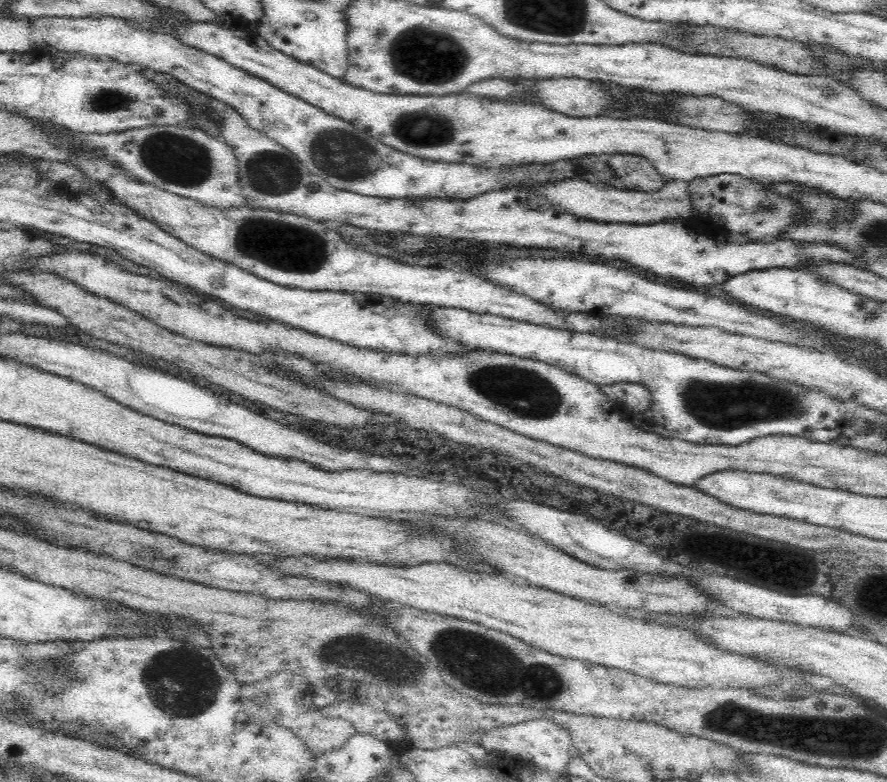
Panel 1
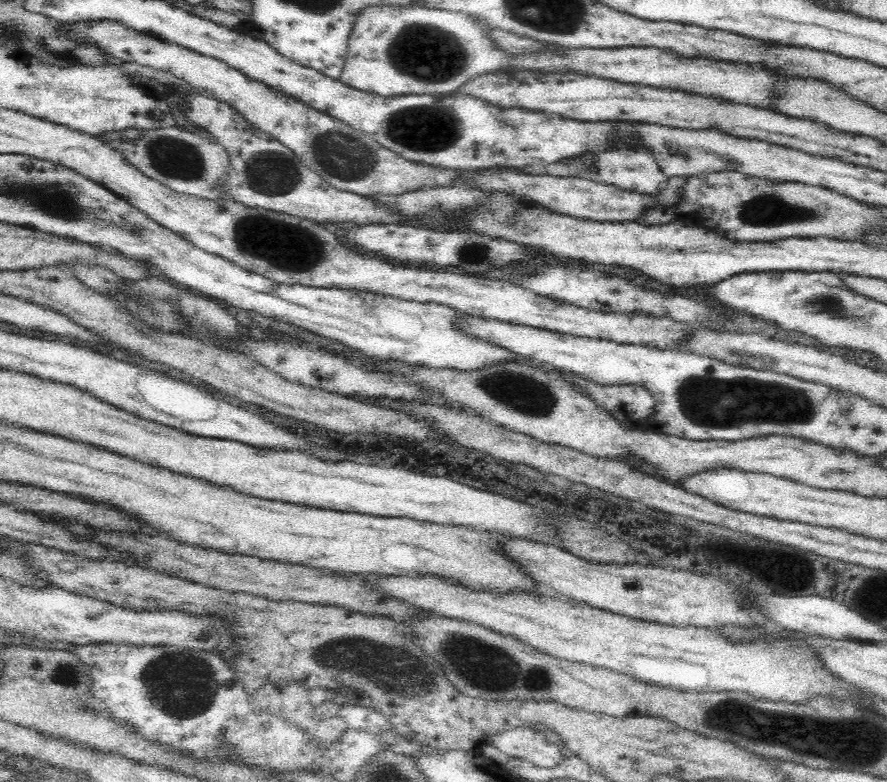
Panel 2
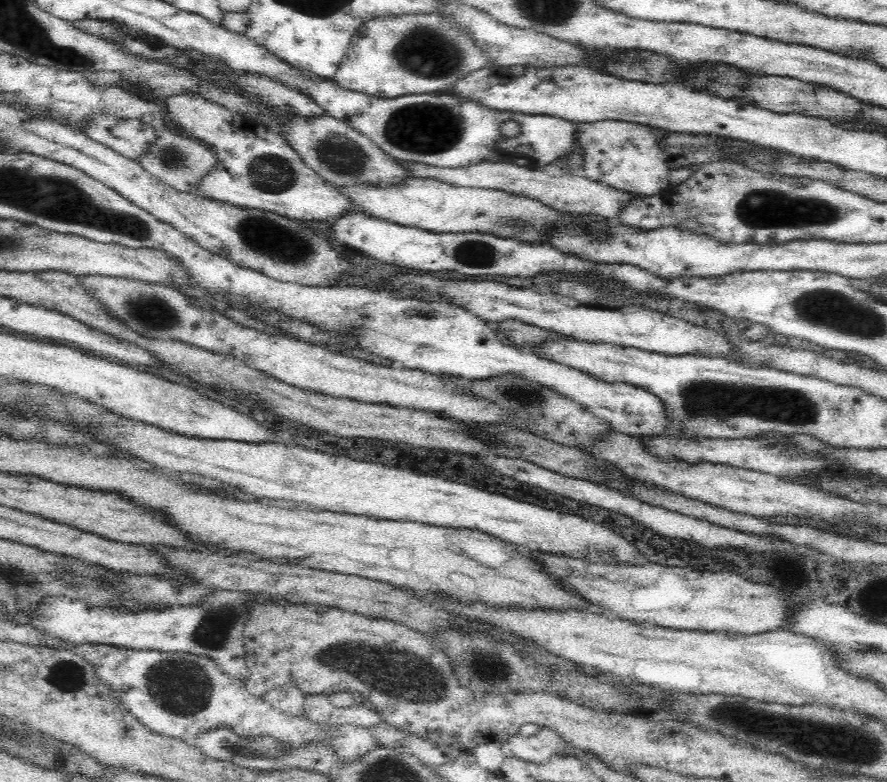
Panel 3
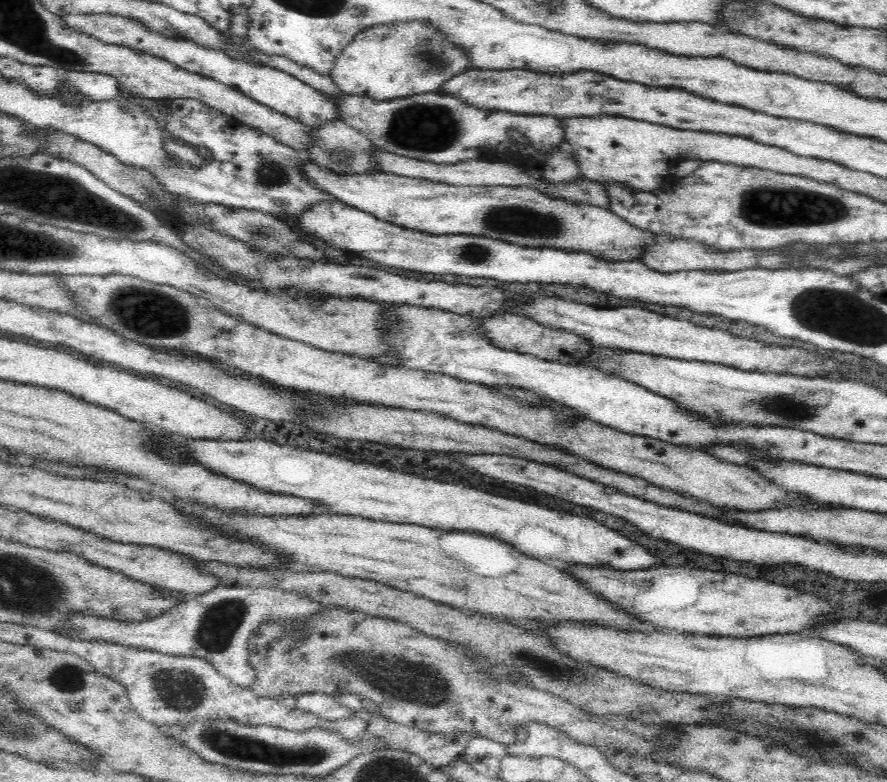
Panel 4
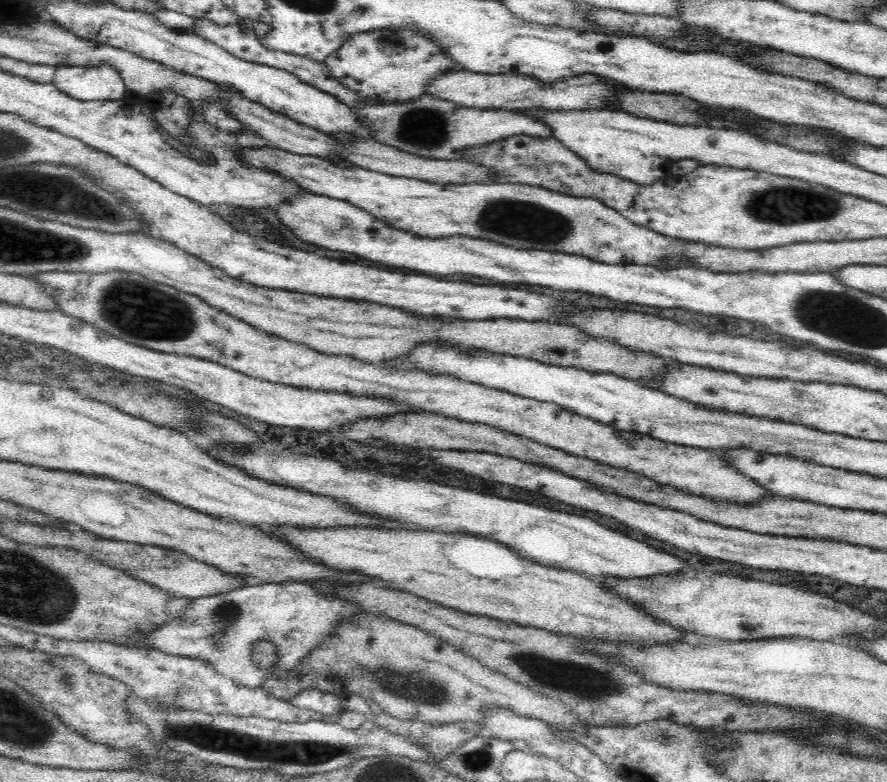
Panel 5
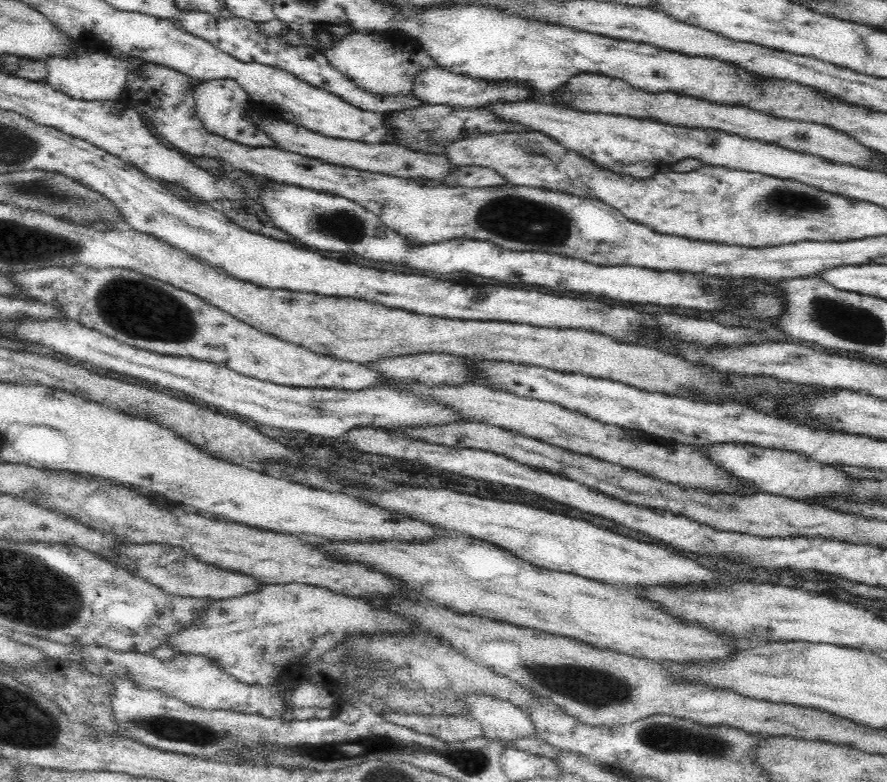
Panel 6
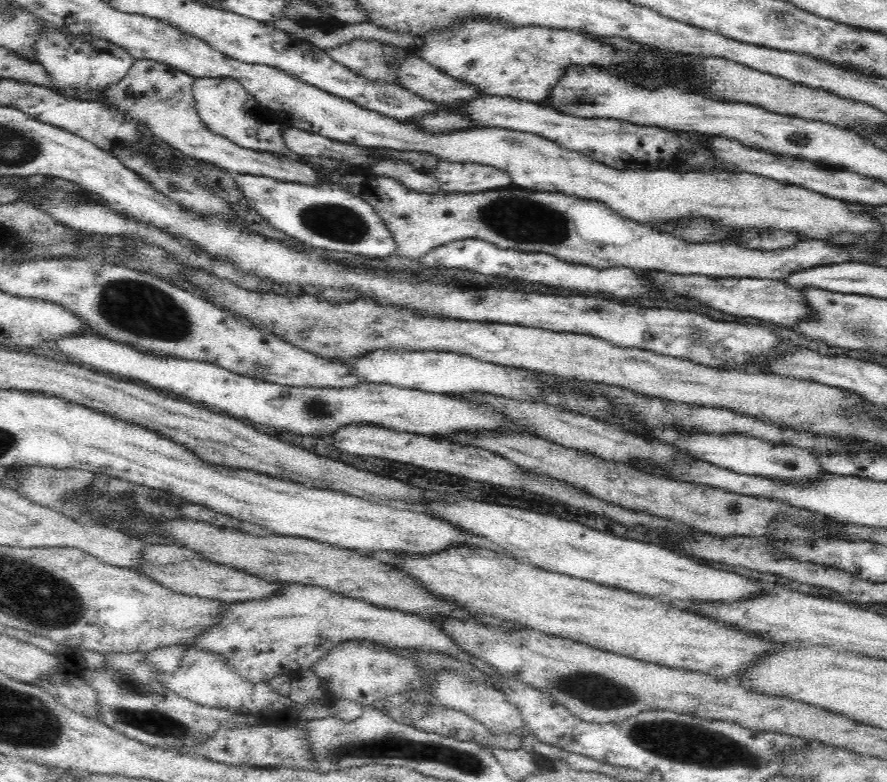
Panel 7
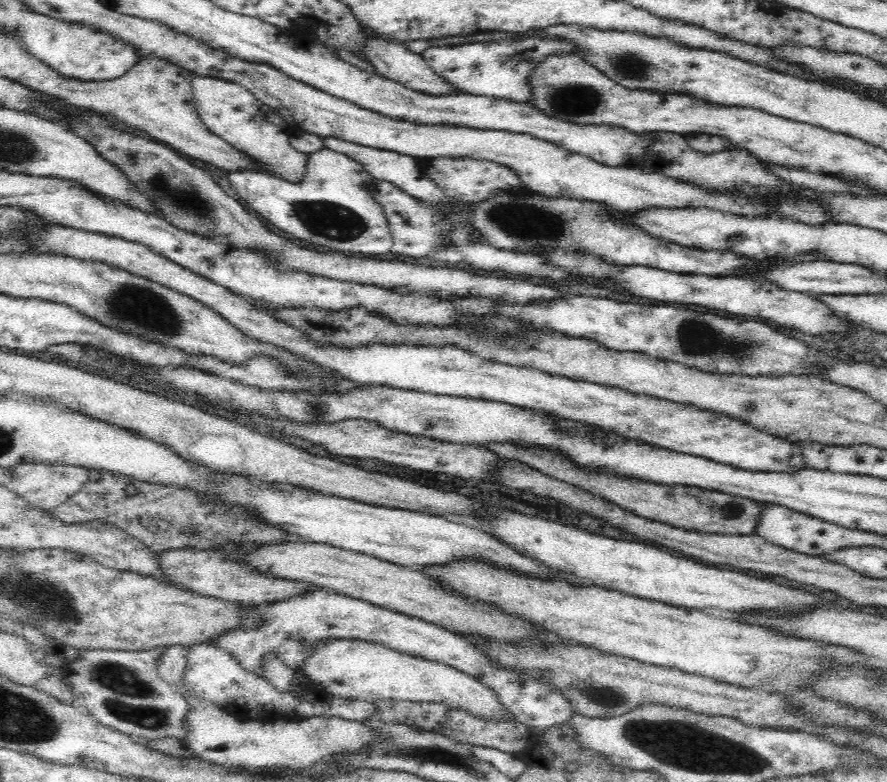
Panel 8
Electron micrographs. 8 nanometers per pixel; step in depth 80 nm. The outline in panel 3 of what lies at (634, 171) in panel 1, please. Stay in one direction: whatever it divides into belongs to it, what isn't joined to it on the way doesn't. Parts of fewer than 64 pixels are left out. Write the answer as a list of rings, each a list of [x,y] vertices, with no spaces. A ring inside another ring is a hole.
[[[626,121],[575,123],[577,142],[584,152],[582,175],[606,186],[644,197],[661,194],[668,187],[668,155],[656,141],[656,129]]]

